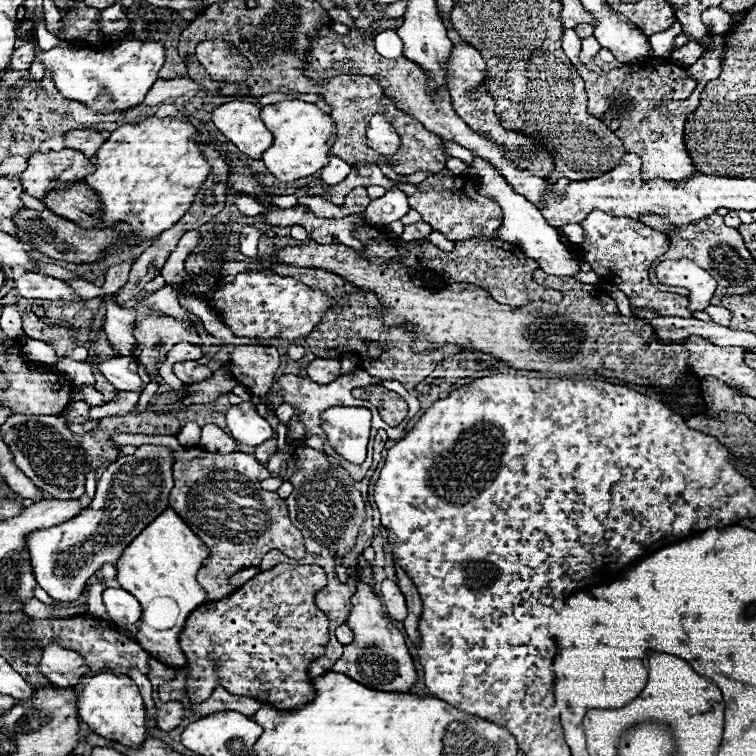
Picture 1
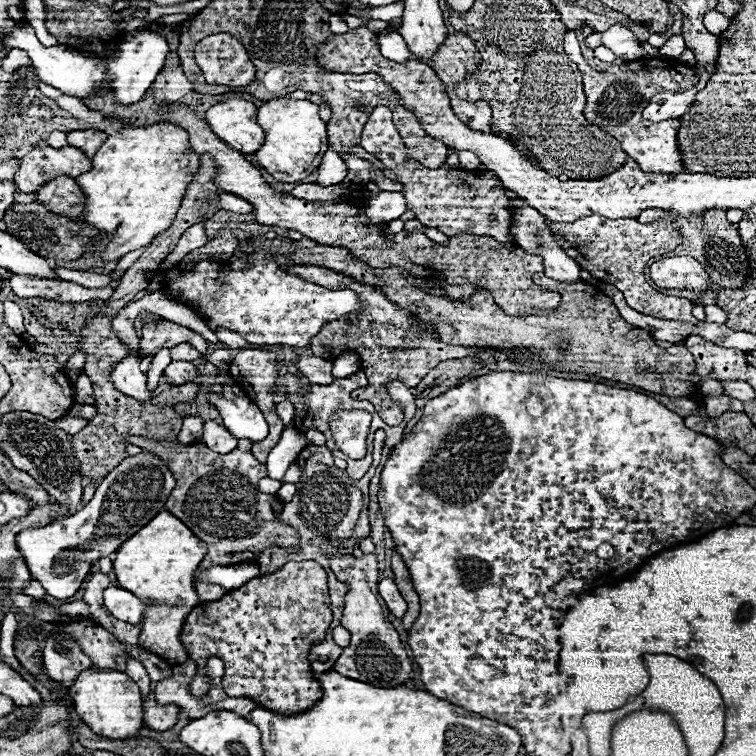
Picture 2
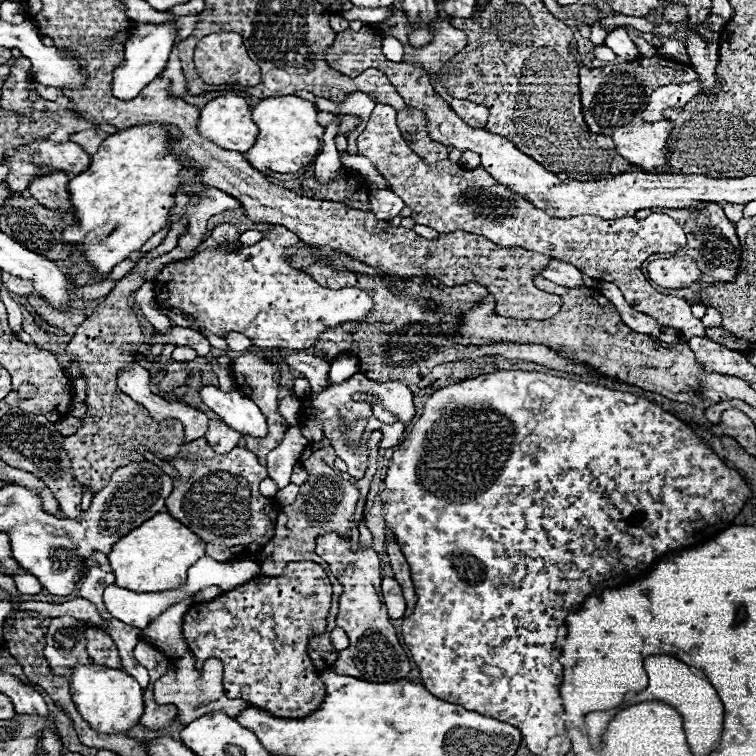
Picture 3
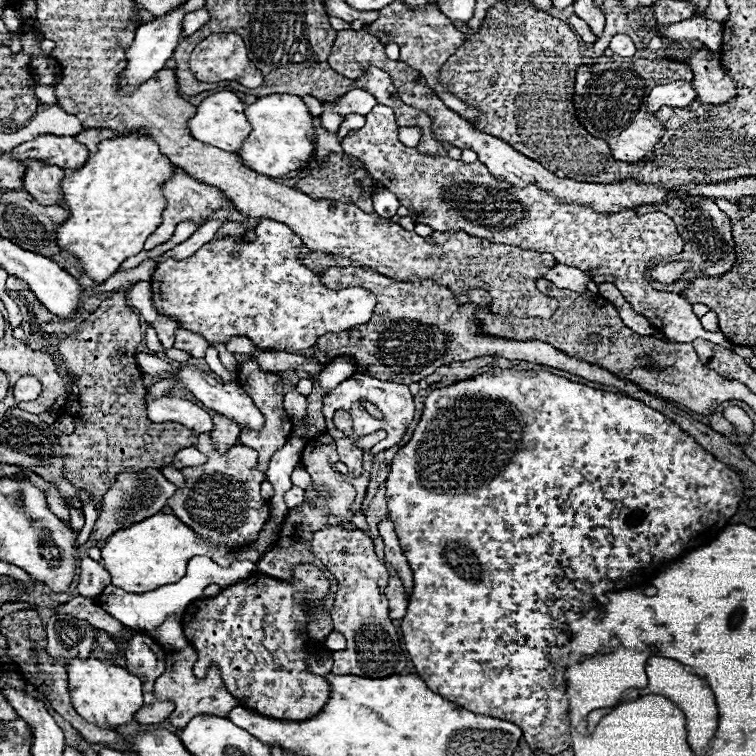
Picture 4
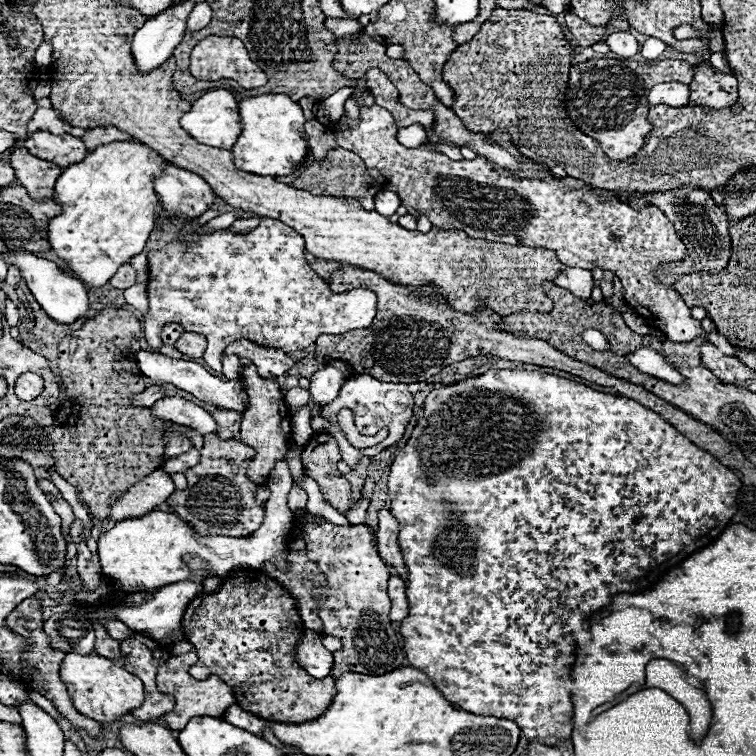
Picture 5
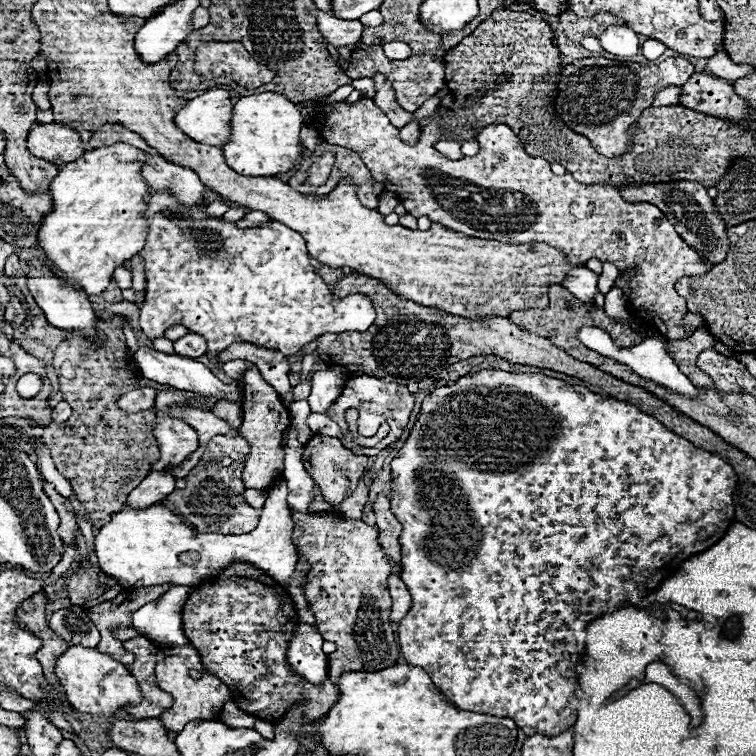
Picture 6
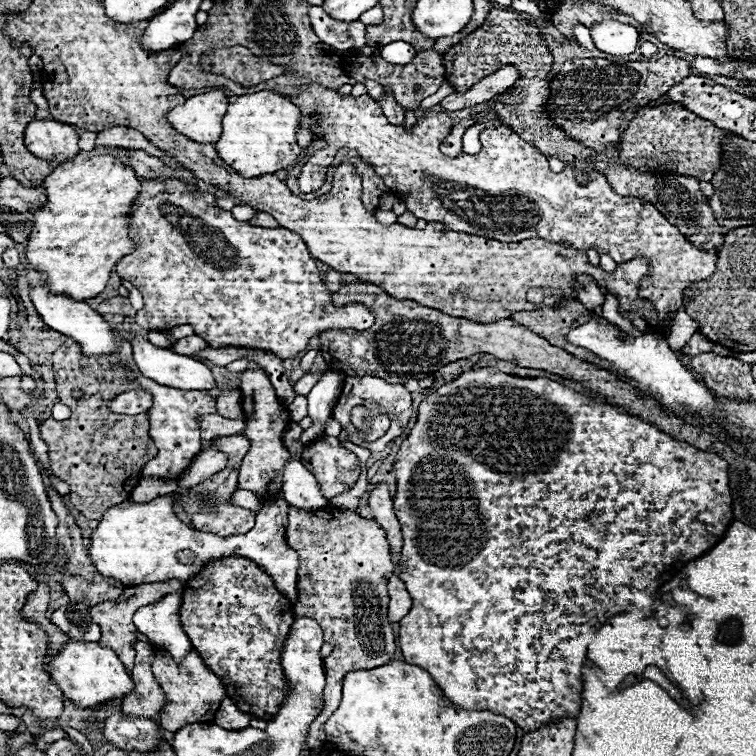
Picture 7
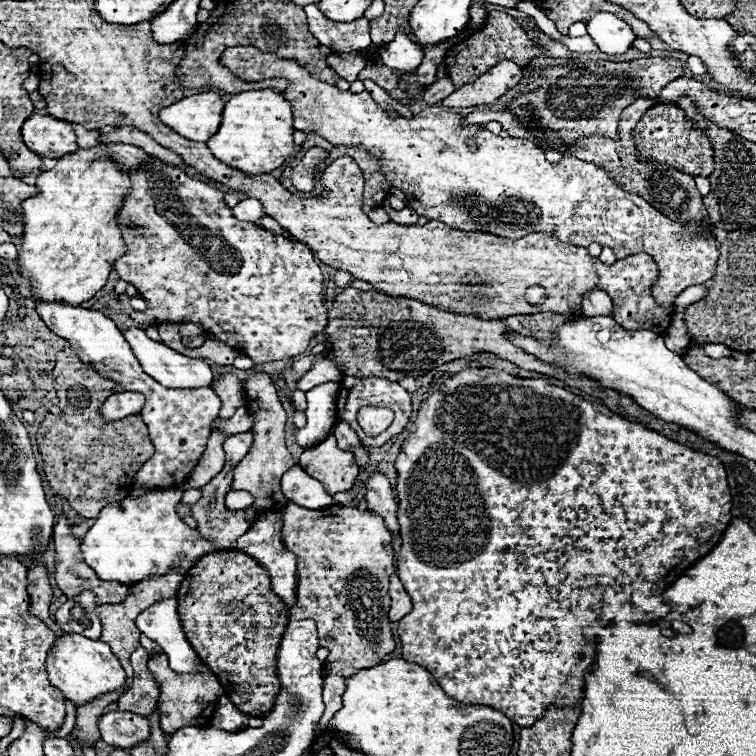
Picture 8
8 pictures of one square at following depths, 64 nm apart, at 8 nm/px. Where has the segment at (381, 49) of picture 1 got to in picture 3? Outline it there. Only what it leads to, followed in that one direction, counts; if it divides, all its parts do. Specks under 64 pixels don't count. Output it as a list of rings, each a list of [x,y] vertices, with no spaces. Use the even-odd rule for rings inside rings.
[[[384,38],[382,50],[384,50],[386,58],[392,62],[402,62],[402,58],[404,58],[404,48],[400,46],[400,42],[396,42],[396,38]]]

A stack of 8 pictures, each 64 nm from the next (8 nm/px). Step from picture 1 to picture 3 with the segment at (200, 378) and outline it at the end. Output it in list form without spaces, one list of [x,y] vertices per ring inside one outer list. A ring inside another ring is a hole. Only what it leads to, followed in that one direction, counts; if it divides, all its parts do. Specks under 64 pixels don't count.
[[[172,362],[172,364],[166,368],[166,376],[158,382],[158,390],[160,390],[160,394],[172,392],[176,386],[186,384],[188,378],[190,378],[190,368],[188,368],[188,364],[186,364],[186,362]]]

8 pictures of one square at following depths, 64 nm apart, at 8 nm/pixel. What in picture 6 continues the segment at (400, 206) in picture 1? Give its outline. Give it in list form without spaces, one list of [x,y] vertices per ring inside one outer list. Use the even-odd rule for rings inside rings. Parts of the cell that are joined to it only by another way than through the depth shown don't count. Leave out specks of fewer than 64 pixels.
[[[382,192],[382,194],[380,194],[380,200],[378,200],[378,212],[380,212],[380,214],[390,214],[390,212],[394,212],[394,208],[396,208],[398,202],[400,202],[400,200],[398,200],[396,194],[392,194],[392,192]]]

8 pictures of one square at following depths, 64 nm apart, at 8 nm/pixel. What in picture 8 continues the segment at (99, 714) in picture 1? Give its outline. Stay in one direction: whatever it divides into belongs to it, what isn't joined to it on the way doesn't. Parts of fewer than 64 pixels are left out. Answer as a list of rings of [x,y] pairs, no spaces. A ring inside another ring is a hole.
[[[64,634],[56,638],[54,646],[48,652],[46,658],[46,674],[52,686],[62,690],[64,698],[84,704],[88,700],[94,700],[110,690],[116,690],[124,686],[126,674],[118,662],[118,658],[110,652],[110,646],[102,640],[84,638],[80,634]]]

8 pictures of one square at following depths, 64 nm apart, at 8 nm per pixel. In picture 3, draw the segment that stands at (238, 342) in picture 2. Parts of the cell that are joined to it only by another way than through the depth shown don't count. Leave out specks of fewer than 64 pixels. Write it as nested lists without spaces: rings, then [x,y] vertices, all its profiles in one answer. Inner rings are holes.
[[[226,334],[226,344],[234,352],[246,352],[252,346],[252,342],[244,334]]]

